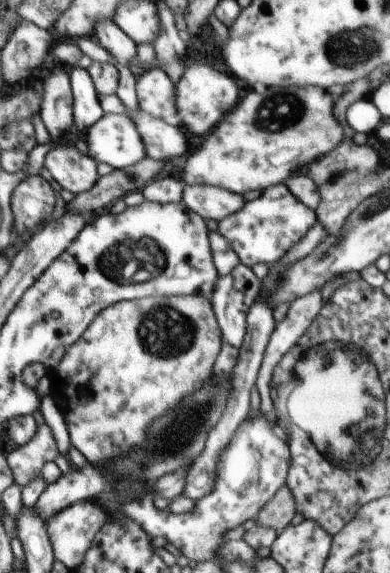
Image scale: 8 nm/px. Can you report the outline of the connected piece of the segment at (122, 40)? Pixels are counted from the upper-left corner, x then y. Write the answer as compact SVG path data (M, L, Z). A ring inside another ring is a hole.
M115 20L101 22L95 39L117 59L117 63L128 65L139 57L139 44Z

